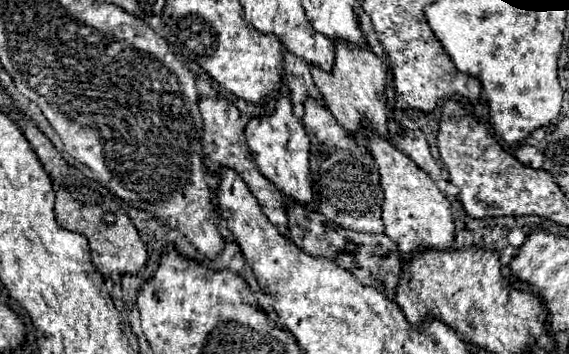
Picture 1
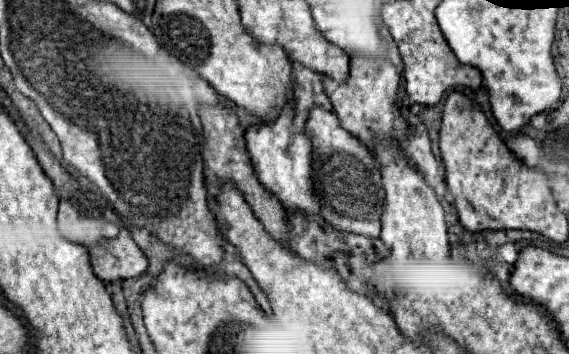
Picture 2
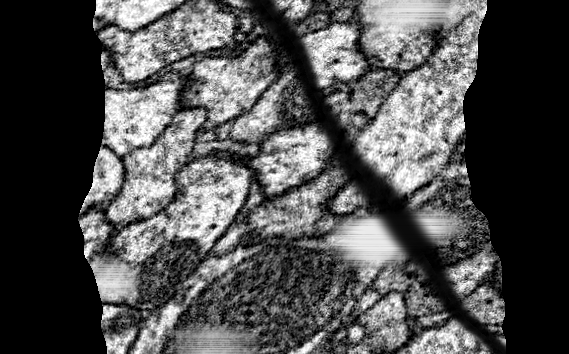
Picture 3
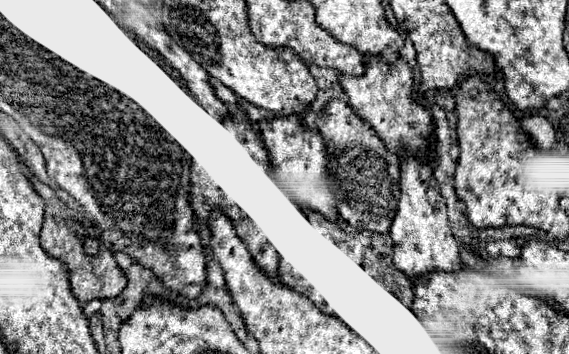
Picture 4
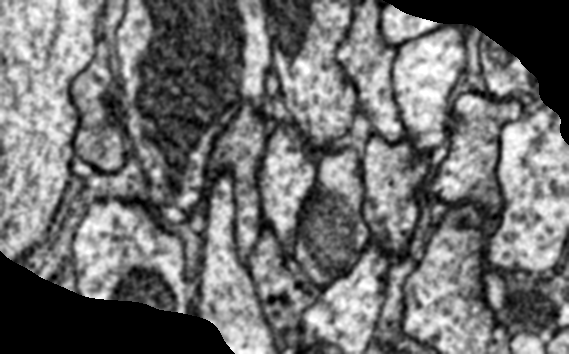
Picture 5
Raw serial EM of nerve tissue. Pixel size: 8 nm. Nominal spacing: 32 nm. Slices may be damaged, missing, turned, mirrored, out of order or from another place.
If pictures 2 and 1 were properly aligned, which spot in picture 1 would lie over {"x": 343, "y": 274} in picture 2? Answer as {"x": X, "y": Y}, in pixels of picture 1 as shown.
{"x": 352, "y": 272}

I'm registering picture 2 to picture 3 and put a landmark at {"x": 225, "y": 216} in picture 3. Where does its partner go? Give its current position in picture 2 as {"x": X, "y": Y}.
{"x": 230, "y": 91}

